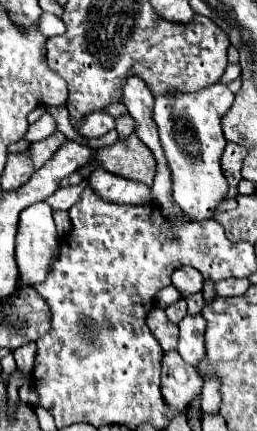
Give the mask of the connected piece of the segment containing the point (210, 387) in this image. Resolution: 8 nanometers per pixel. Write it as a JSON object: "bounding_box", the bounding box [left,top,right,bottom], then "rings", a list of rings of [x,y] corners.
{"bounding_box":[201,379,219,415],"rings":[[[203,379],[203,391],[201,391],[201,411],[207,415],[215,415],[219,409],[219,383],[215,379]]]}

